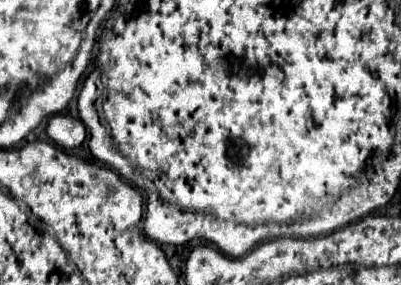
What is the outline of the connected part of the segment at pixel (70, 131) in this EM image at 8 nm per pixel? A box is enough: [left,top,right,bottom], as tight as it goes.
[46,115,86,149]

